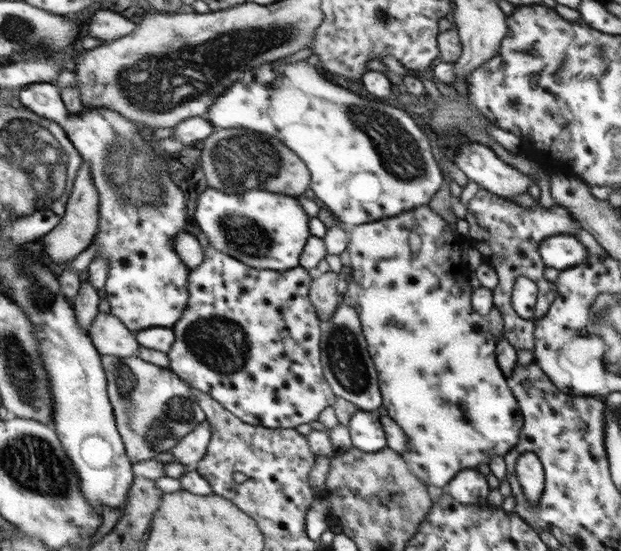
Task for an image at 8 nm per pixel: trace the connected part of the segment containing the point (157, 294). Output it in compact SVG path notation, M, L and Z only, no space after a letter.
M35 83L21 88L19 99L22 104L39 116L58 122L66 131L77 151L85 162L91 164L93 182L100 190L100 232L94 243L98 244L95 257L110 260L104 296L108 299L111 314L120 318L133 332L151 327L171 328L179 320L188 302L188 278L191 270L181 262L175 251L176 234L185 222L185 204L181 190L169 180L159 162L153 142L143 138L139 124L129 120L124 114L110 108L86 106L80 114L70 114L56 83Z

